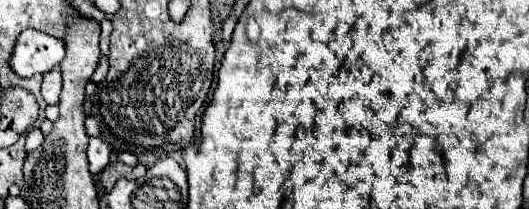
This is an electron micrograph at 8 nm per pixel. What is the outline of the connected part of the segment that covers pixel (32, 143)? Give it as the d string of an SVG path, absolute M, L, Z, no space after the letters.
M35 128L32 131L30 131L29 134L27 134L26 138L26 151L30 152L32 150L35 150L43 143L44 138L45 136L40 129Z

